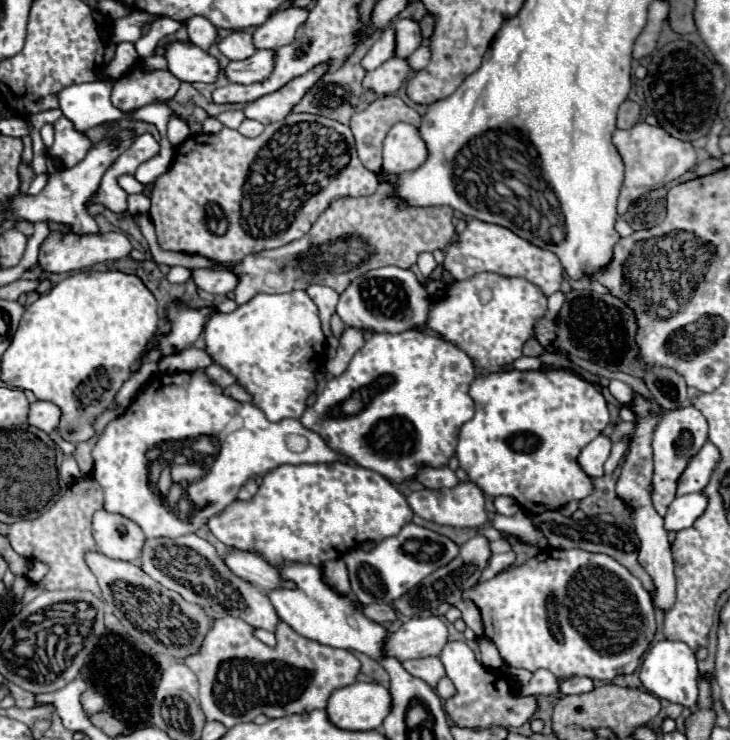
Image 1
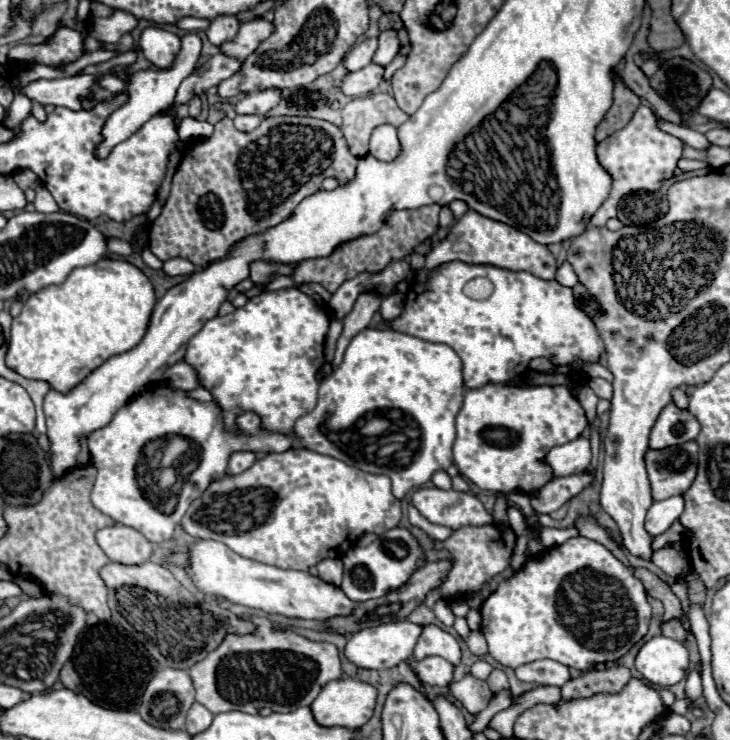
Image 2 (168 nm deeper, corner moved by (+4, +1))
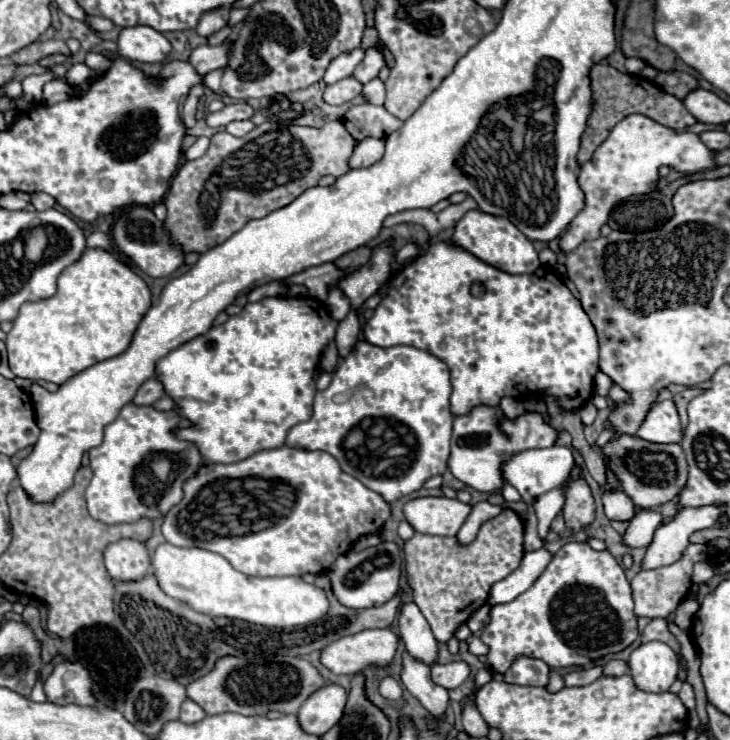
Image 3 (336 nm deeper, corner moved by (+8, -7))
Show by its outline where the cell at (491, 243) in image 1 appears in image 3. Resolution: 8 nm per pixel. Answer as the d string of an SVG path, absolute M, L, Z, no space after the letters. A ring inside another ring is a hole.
M480 210L466 212L456 224L452 242L472 252L480 260L510 274L532 274L540 268L540 260L532 242L510 220L504 220L502 216L488 216L486 212Z

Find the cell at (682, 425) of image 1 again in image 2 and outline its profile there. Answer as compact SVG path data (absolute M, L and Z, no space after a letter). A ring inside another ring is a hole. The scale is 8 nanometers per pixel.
M668 404L650 434L650 448L652 450L662 450L668 446L678 446L690 440L696 440L696 436L700 434L700 424L698 420L688 412L688 410L680 410L674 404Z

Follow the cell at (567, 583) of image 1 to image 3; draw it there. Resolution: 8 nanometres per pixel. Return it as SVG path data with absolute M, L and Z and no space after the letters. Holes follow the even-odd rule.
M570 542L570 546L562 546L550 560L550 564L546 566L546 570L540 574L540 578L526 590L522 592L516 600L508 602L508 604L498 604L498 606L492 606L490 610L490 622L488 626L484 628L482 632L482 642L488 644L490 652L488 652L488 666L496 672L506 672L510 668L510 664L518 658L518 656L532 656L532 658L540 658L544 660L550 668L566 668L566 666L584 666L588 664L590 660L598 660L606 654L614 654L614 652L620 652L624 650L626 646L630 646L636 638L638 638L638 624L636 624L636 616L634 616L634 600L632 600L632 590L630 590L630 584L624 576L624 570L620 568L620 564L610 556L608 550L594 550L586 544L578 544L578 542Z

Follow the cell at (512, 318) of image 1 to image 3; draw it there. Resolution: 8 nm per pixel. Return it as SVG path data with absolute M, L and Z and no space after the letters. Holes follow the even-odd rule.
M434 242L430 244L430 248L420 254L418 258L414 258L408 266L404 266L398 274L394 274L386 284L380 286L378 290L380 294L384 294L382 302L376 306L374 316L364 324L364 340L380 346L380 348L388 348L388 346L398 346L398 344L408 344L420 350L430 352L432 356L436 356L438 360L442 360L448 370L450 370L450 382L452 382L452 398L450 398L450 412L454 416L462 416L468 414L468 410L476 408L476 406L500 406L500 400L504 396L512 396L518 398L524 392L540 392L544 396L552 396L558 406L566 412L576 412L580 410L588 398L594 392L594 374L598 372L598 340L596 340L596 330L588 318L588 314L584 312L580 300L566 288L566 284L560 280L560 276L552 270L552 268L538 268L538 272L534 274L508 274L500 268L494 268L486 262L482 262L480 258L476 258L474 254L470 254L468 250L456 246L454 242ZM474 286L482 286L480 294L474 294L472 288Z

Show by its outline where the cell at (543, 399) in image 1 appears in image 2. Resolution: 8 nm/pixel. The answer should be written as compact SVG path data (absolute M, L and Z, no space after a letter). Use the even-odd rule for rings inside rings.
M484 384L482 388L466 390L464 406L456 418L454 464L458 472L474 482L480 490L508 494L512 490L534 494L552 482L552 468L544 464L550 448L576 440L588 428L588 418L578 398L566 386L510 386L510 384Z

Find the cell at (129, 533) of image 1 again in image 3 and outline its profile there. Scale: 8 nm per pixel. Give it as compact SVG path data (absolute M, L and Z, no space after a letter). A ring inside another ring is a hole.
M120 540L104 550L104 562L114 582L132 582L148 576L150 554L138 540Z

